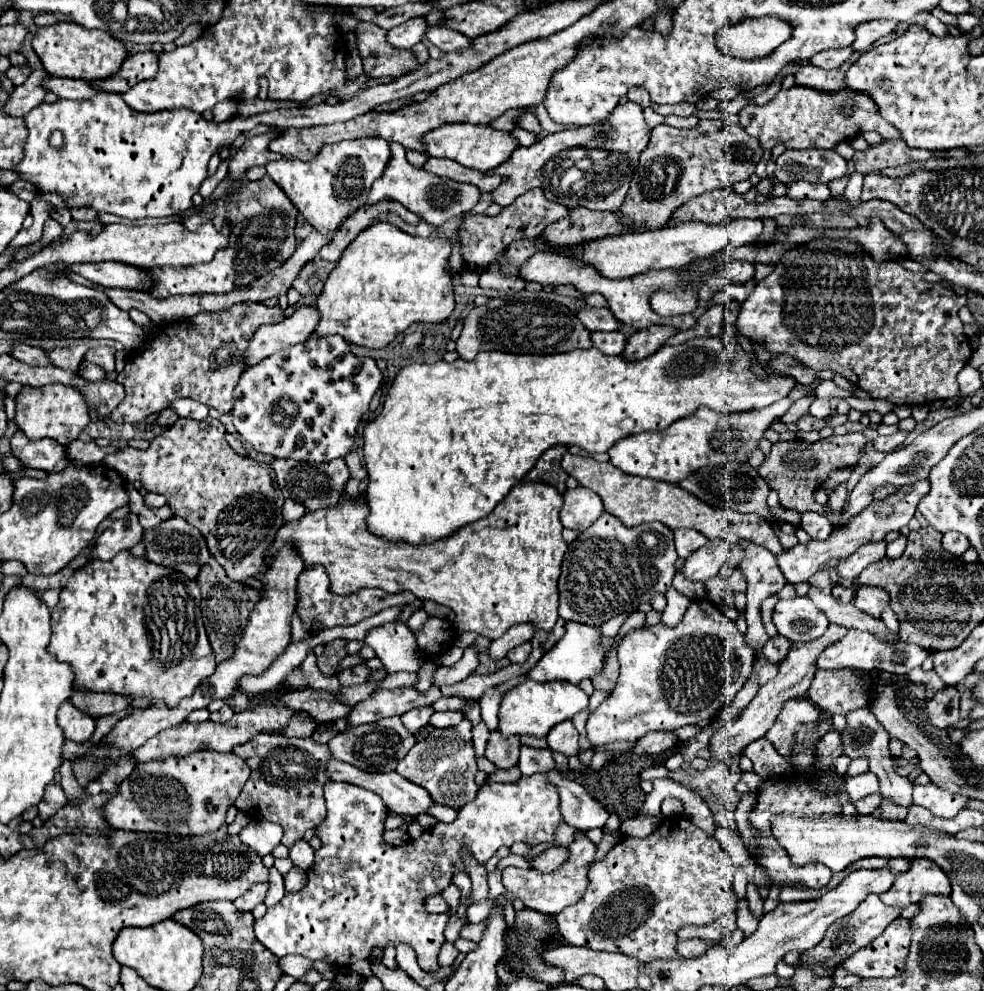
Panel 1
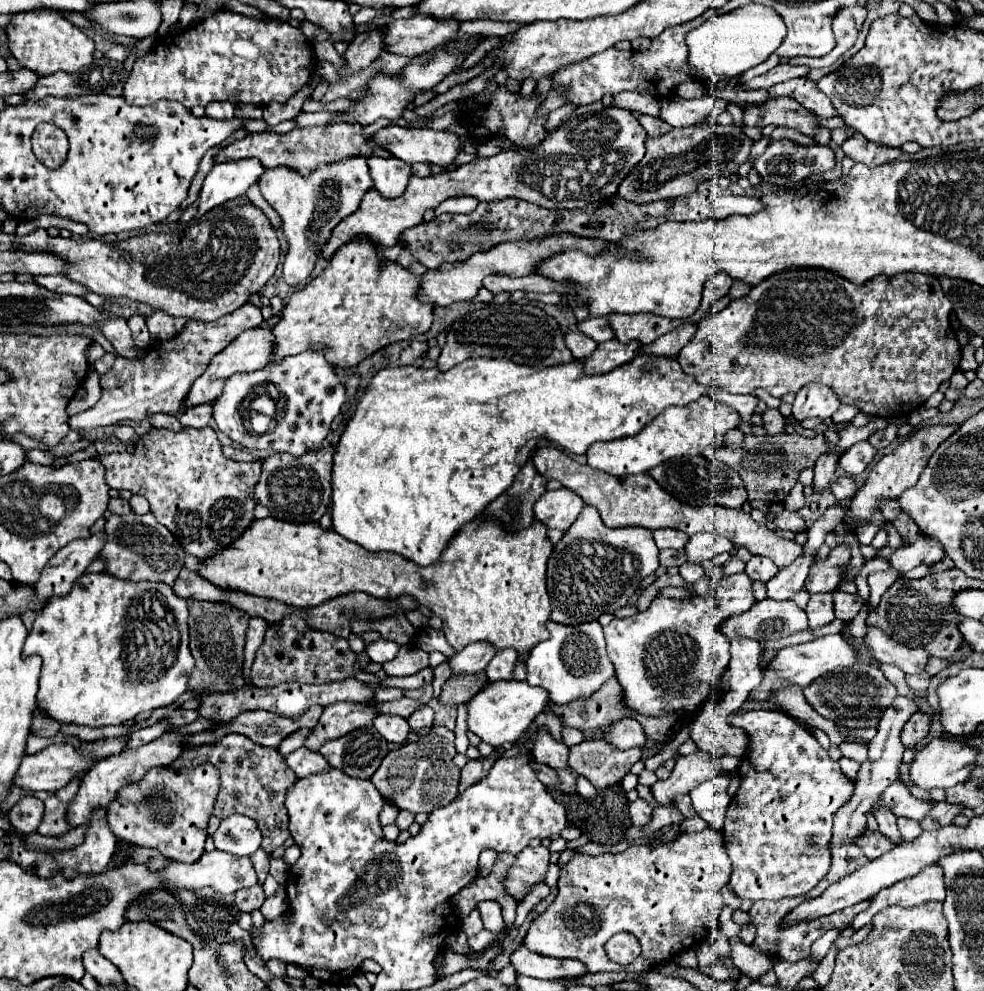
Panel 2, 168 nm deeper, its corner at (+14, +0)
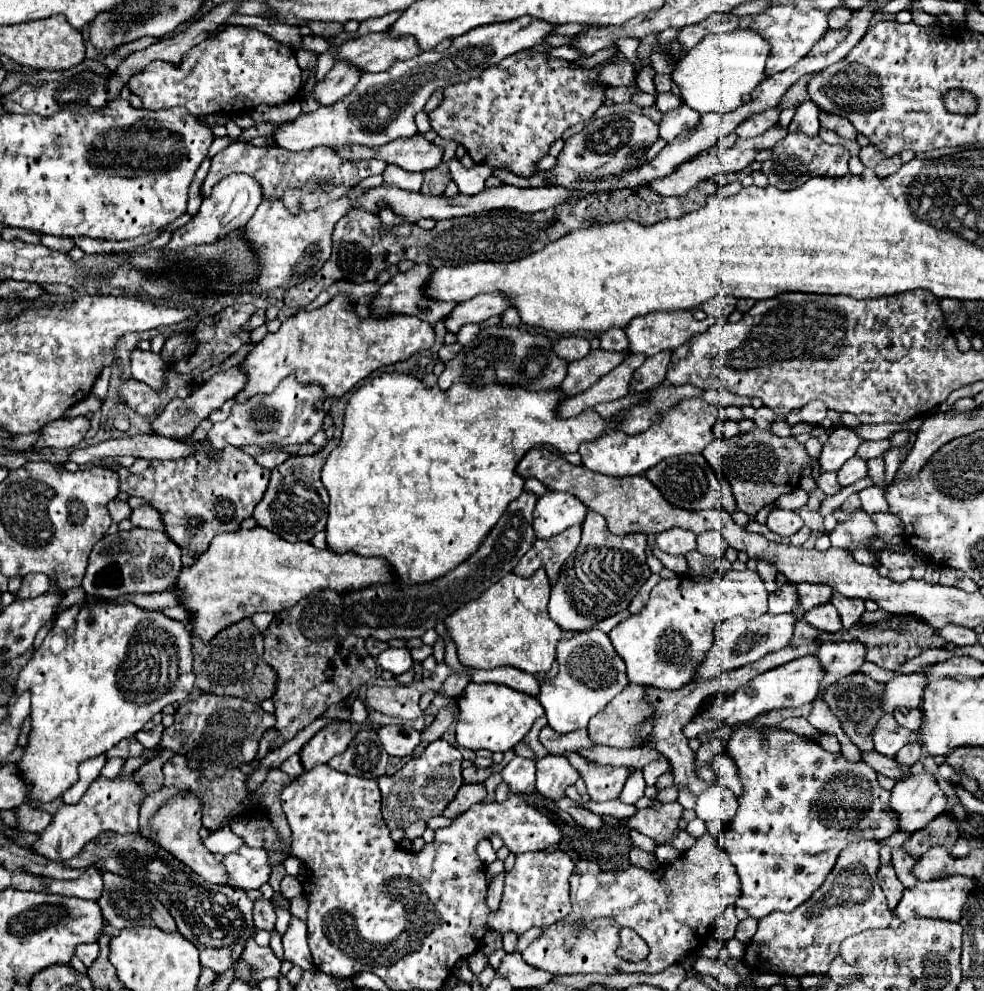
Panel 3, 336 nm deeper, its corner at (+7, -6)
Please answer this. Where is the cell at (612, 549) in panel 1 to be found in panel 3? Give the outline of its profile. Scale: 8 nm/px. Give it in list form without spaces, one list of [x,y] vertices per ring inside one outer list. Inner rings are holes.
[[[587,512],[581,542],[577,550],[563,562],[557,582],[551,586],[549,616],[563,630],[591,630],[601,620],[627,610],[649,574],[651,570],[647,566],[647,536],[615,536],[609,532],[607,522],[599,512]]]

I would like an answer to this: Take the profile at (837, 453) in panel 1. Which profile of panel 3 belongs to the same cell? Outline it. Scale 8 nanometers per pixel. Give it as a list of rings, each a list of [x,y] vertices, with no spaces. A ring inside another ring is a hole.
[[[763,430],[739,434],[731,440],[717,438],[703,450],[703,456],[709,460],[719,476],[731,482],[733,494],[737,498],[737,508],[747,512],[749,516],[755,516],[763,506],[773,504],[779,496],[797,490],[803,468],[817,466],[817,460],[811,458],[805,446],[799,444],[793,436],[779,438],[773,432]]]

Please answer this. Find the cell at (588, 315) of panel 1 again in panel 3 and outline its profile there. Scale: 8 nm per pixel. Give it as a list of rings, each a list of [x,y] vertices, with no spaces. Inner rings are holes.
[[[609,328],[609,330],[599,334],[599,340],[601,340],[603,350],[625,352],[629,348],[629,342],[627,342],[627,336],[625,336],[623,328]]]

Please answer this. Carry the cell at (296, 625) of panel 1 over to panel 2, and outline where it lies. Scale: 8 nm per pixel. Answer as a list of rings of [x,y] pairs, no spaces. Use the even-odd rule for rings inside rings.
[[[268,516],[254,520],[250,528],[246,528],[246,532],[222,552],[206,556],[200,562],[196,574],[222,590],[240,590],[296,608],[320,606],[334,596],[350,592],[368,592],[372,596],[410,594],[422,606],[440,616],[444,634],[454,650],[462,650],[472,642],[488,642],[496,650],[514,648],[518,654],[526,654],[536,644],[550,638],[546,630],[552,610],[546,592],[546,562],[550,554],[552,544],[546,540],[544,524],[534,522],[530,528],[526,528],[526,532],[518,532],[518,536],[506,536],[506,532],[502,532],[494,520],[482,522],[482,518],[476,518],[454,536],[440,560],[422,568],[392,552],[368,552],[362,546],[338,536],[334,530],[322,530],[318,524],[292,524]]]

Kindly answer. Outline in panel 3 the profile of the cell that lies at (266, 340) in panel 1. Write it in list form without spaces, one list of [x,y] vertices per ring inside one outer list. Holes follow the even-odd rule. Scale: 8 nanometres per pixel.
[[[237,364],[237,366],[231,366],[231,368],[227,368],[227,370],[223,370],[223,372],[217,372],[217,374],[213,374],[213,378],[209,378],[207,382],[203,382],[191,396],[187,396],[185,400],[171,400],[167,406],[165,406],[165,410],[163,410],[163,416],[159,414],[155,420],[153,420],[153,430],[155,430],[155,434],[163,434],[163,436],[169,436],[169,438],[177,438],[177,440],[183,440],[185,436],[189,436],[193,430],[195,430],[195,426],[201,422],[201,420],[205,420],[213,410],[217,410],[217,408],[221,408],[227,400],[233,400],[239,392],[241,392],[241,388],[245,388],[245,382],[247,382],[247,378],[245,378],[245,370]]]

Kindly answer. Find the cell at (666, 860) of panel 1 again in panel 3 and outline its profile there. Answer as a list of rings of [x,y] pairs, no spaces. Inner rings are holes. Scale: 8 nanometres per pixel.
[[[703,834],[689,850],[685,850],[673,864],[661,864],[657,870],[647,870],[631,864],[627,870],[603,872],[595,862],[579,860],[569,878],[571,884],[571,914],[559,922],[547,926],[539,938],[535,938],[525,950],[523,960],[529,966],[551,974],[657,974],[665,968],[679,964],[685,956],[701,950],[705,940],[713,932],[715,920],[725,912],[729,904],[741,894],[741,884],[735,866],[719,848],[713,834]],[[621,928],[635,930],[647,944],[649,956],[637,964],[625,964],[615,956],[619,946]]]

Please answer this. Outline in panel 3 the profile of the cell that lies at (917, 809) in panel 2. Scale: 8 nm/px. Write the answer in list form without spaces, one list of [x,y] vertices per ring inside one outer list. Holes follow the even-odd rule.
[[[739,726],[733,732],[727,750],[731,752],[731,758],[735,760],[735,764],[739,768],[739,776],[741,776],[741,782],[743,782],[745,792],[739,796],[739,810],[737,810],[733,822],[727,824],[725,830],[719,834],[719,846],[721,846],[721,850],[725,850],[725,854],[729,856],[729,860],[733,862],[733,866],[737,868],[737,874],[741,878],[741,898],[737,900],[737,906],[739,908],[745,908],[749,912],[749,916],[753,916],[753,918],[763,918],[763,916],[767,916],[773,910],[791,912],[797,906],[801,906],[805,900],[809,900],[811,894],[825,882],[827,874],[833,870],[841,848],[845,848],[849,842],[853,842],[857,838],[857,834],[861,838],[885,840],[885,838],[889,838],[891,834],[897,832],[897,814],[889,814],[889,798],[891,798],[891,792],[879,786],[879,782],[875,778],[875,770],[871,766],[863,764],[863,762],[851,764],[843,756],[829,754],[815,740],[809,740],[805,736],[799,736],[799,734],[789,732],[789,730],[783,730],[783,728],[765,728],[765,726],[761,726],[761,728],[755,728],[755,726]]]

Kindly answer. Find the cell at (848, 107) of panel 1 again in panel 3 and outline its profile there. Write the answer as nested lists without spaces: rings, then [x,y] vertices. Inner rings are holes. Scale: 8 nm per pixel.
[[[769,108],[761,114],[755,114],[749,120],[745,120],[735,132],[737,132],[737,136],[743,136],[743,138],[759,136],[759,134],[763,134],[765,130],[769,130],[771,126],[775,126],[779,122],[779,114],[781,114],[779,108]]]

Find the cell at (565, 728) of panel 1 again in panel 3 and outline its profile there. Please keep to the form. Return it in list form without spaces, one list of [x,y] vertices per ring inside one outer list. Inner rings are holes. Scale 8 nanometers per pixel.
[[[547,754],[537,760],[537,792],[549,800],[559,800],[567,786],[575,784],[579,778],[577,770],[569,764],[565,756]]]

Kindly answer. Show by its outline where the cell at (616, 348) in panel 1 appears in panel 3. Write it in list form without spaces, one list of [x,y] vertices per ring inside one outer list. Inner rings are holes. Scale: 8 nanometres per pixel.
[[[569,336],[569,338],[561,338],[561,340],[555,344],[555,352],[557,352],[561,358],[565,358],[567,362],[573,362],[573,360],[585,358],[585,356],[591,352],[591,344],[589,344],[589,340],[585,340],[585,338]]]

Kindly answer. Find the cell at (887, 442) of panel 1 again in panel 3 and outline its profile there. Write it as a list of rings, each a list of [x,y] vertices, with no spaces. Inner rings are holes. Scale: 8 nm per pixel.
[[[853,456],[849,458],[843,468],[837,472],[837,480],[841,486],[849,486],[861,478],[867,476],[867,458],[859,458],[859,456]]]

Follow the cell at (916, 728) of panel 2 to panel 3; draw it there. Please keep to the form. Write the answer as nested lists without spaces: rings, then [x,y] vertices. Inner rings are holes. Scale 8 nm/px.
[[[917,742],[909,744],[909,746],[903,746],[897,756],[895,756],[897,762],[901,764],[915,764],[917,760],[921,760],[921,746],[917,746]]]

